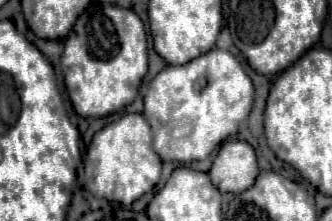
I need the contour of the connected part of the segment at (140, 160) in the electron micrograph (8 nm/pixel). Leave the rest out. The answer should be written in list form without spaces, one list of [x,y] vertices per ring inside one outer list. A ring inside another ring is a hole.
[[[124,114],[120,120],[98,130],[88,146],[84,168],[88,180],[86,190],[96,198],[132,204],[142,194],[150,192],[160,180],[162,160],[152,148],[152,128],[146,118],[142,114]]]

